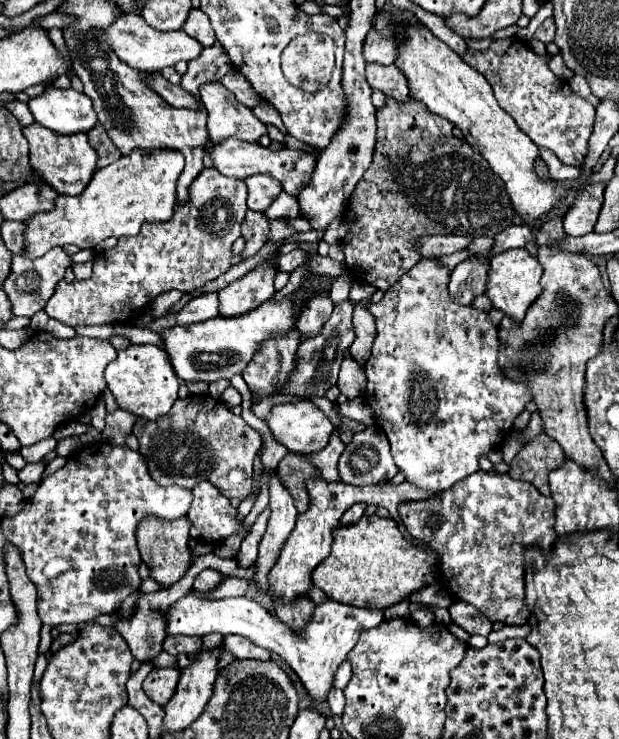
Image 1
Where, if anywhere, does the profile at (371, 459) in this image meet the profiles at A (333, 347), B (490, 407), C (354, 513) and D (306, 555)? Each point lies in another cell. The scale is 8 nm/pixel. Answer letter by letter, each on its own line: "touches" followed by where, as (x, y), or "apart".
A: apart
B: touches (389, 446)
C: apart
D: touches (358, 485)

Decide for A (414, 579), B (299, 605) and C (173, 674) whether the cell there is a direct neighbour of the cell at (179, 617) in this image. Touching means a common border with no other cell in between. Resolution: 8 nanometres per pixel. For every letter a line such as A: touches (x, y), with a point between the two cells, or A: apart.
A: touches (353, 605)
B: touches (290, 627)
C: apart

